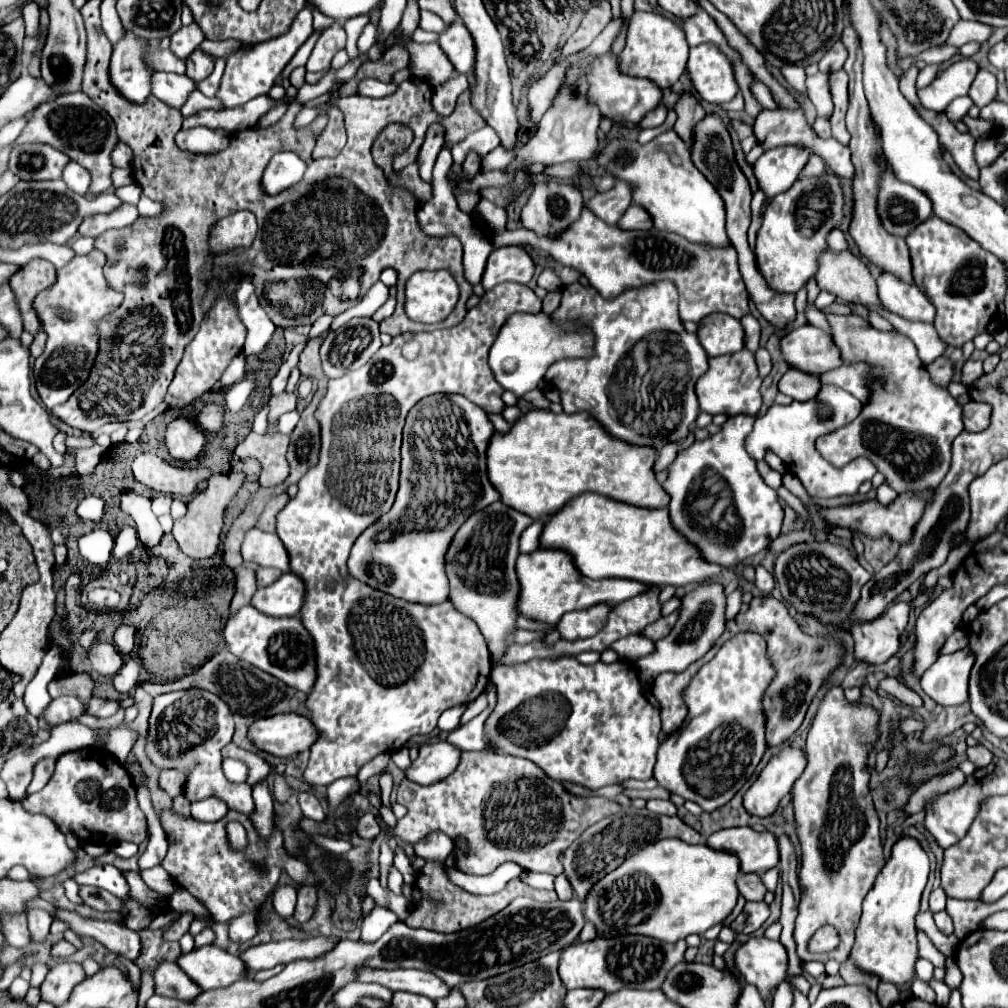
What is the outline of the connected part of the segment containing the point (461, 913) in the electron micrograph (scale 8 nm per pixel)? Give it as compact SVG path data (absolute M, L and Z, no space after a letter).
M427 862L423 866L423 870L419 870L415 880L415 886L422 893L422 901L419 907L415 907L411 911L411 915L407 918L405 923L412 928L426 928L434 930L435 932L459 932L461 928L469 928L475 926L479 922L483 922L485 918L497 914L501 908L505 908L513 898L517 896L529 896L533 900L539 902L549 902L555 900L555 892L547 892L547 890L535 890L527 884L523 884L521 880L511 880L507 884L507 888L503 888L501 892L497 892L495 896L475 896L469 894L461 888L457 888L455 884L449 882L449 878L445 876L445 870L441 868L441 864L437 862Z

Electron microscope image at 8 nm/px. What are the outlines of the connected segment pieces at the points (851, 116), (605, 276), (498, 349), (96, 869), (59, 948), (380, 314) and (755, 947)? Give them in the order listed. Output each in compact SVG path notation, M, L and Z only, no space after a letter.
M845 28L843 36L841 36L845 48L849 50L849 58L843 66L843 70L849 74L849 112L847 112L847 130L851 132L851 162L855 166L855 174L853 174L853 212L851 212L851 222L849 222L849 236L853 238L853 242L857 244L859 252L871 262L875 264L881 272L885 274L893 274L899 280L907 282L907 284L915 284L913 280L913 272L911 272L911 256L909 256L909 248L905 244L905 240L889 236L883 228L881 222L877 220L877 210L875 210L875 194L877 194L877 176L881 172L881 160L879 154L883 152L881 148L881 140L873 130L871 124L871 112L865 100L865 92L863 92L863 84L861 84L861 48L857 48L857 34L853 32L853 28Z
M583 210L577 224L573 224L569 232L557 236L557 240L537 240L537 236L533 236L533 232L525 232L525 228L493 234L491 240L495 246L525 242L541 252L551 254L559 264L581 272L603 298L617 298L629 288L641 288L659 280L669 280L679 292L681 320L699 322L713 312L723 312L741 320L745 314L749 314L749 294L739 272L737 252L733 246L709 248L683 240L683 236L677 236L675 232L661 232L655 228L647 232L627 232L593 218L589 210Z
M517 312L499 331L489 352L489 366L495 374L495 380L505 390L511 390L517 398L521 398L529 390L537 388L551 364L567 358L591 358L595 354L593 338L595 336L591 328L577 320L555 320L545 312Z
M97 864L91 870L79 872L74 876L77 884L85 884L85 886L97 886L103 888L119 898L127 898L129 894L129 886L125 882L125 878L121 876L121 872L111 866L111 864Z
M61 940L61 942L57 942L57 944L53 946L53 950L51 950L51 954L53 954L55 958L61 958L61 960L65 960L65 958L73 956L75 952L77 952L77 948L75 948L73 944L69 944L67 940Z
M391 296L391 298L373 314L373 320L375 320L375 322L383 322L385 318L389 318L389 316L393 314L393 310L395 310L395 298Z
M749 938L735 954L735 964L745 982L757 984L763 998L773 986L779 986L787 974L787 950L781 942L769 938Z

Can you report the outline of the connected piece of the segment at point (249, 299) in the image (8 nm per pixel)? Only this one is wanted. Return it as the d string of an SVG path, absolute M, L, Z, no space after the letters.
M245 276L245 280L241 280L239 290L237 290L237 306L239 306L241 322L247 328L247 340L243 346L243 354L245 356L261 354L265 346L269 344L275 326L259 304L259 298L255 294L253 276Z

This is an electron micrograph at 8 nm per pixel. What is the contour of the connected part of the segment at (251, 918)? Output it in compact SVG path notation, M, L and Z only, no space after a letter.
M255 912L239 916L237 920L229 922L229 938L235 944L251 940L255 936L255 932L257 932L257 914Z

